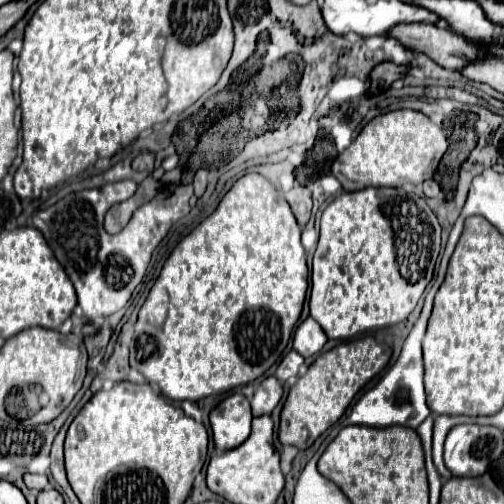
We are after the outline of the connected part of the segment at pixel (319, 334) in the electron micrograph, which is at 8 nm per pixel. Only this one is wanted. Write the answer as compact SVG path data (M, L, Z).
M311 316L297 326L295 336L293 336L293 348L303 358L317 356L321 352L321 348L325 346L325 342L327 342L327 336L325 336L323 328Z

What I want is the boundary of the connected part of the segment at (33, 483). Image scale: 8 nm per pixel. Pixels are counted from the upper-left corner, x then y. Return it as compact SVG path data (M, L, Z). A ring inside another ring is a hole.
M25 474L23 480L25 480L27 488L35 490L35 492L41 492L45 488L45 484L47 484L47 476L37 476L37 474Z

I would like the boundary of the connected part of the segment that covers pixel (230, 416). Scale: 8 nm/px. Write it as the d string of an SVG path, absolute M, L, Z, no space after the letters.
M235 392L219 402L209 414L215 446L219 450L231 450L243 444L251 434L251 418L249 400L241 392Z

